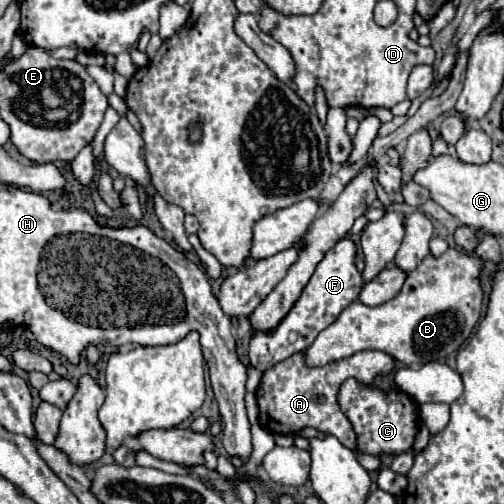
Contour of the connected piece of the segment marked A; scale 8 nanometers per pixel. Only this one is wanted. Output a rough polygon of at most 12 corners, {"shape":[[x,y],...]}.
{"shape":[[383,350],[321,368],[297,352],[267,368],[259,422],[271,434],[311,426],[357,450],[337,402],[355,378],[371,388],[395,370]]}

